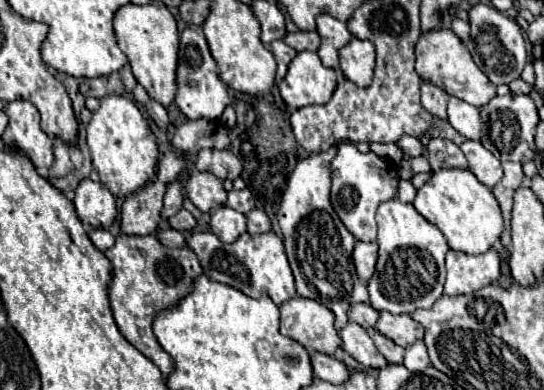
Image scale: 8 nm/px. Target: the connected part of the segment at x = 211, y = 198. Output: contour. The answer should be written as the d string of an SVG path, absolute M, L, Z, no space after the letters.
M197 172L187 180L187 196L201 212L213 212L227 202L227 190L223 188L223 180L213 174Z

